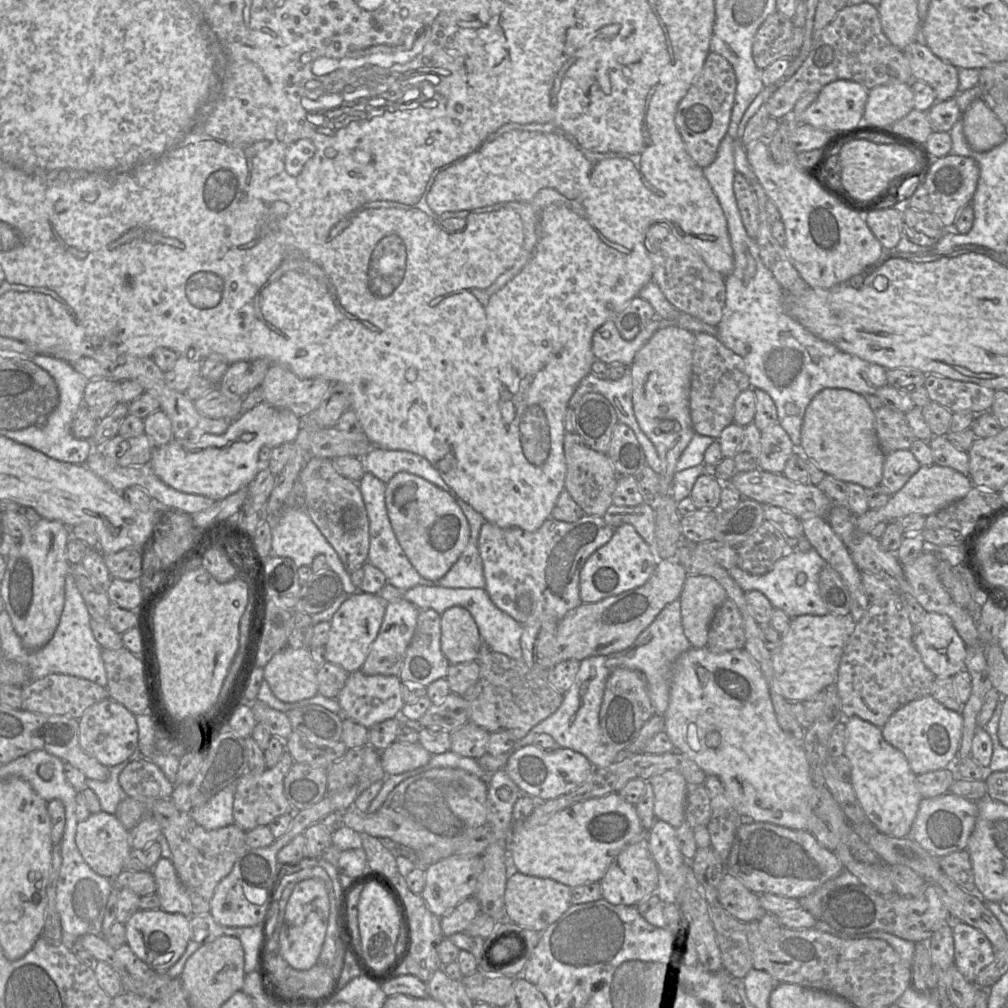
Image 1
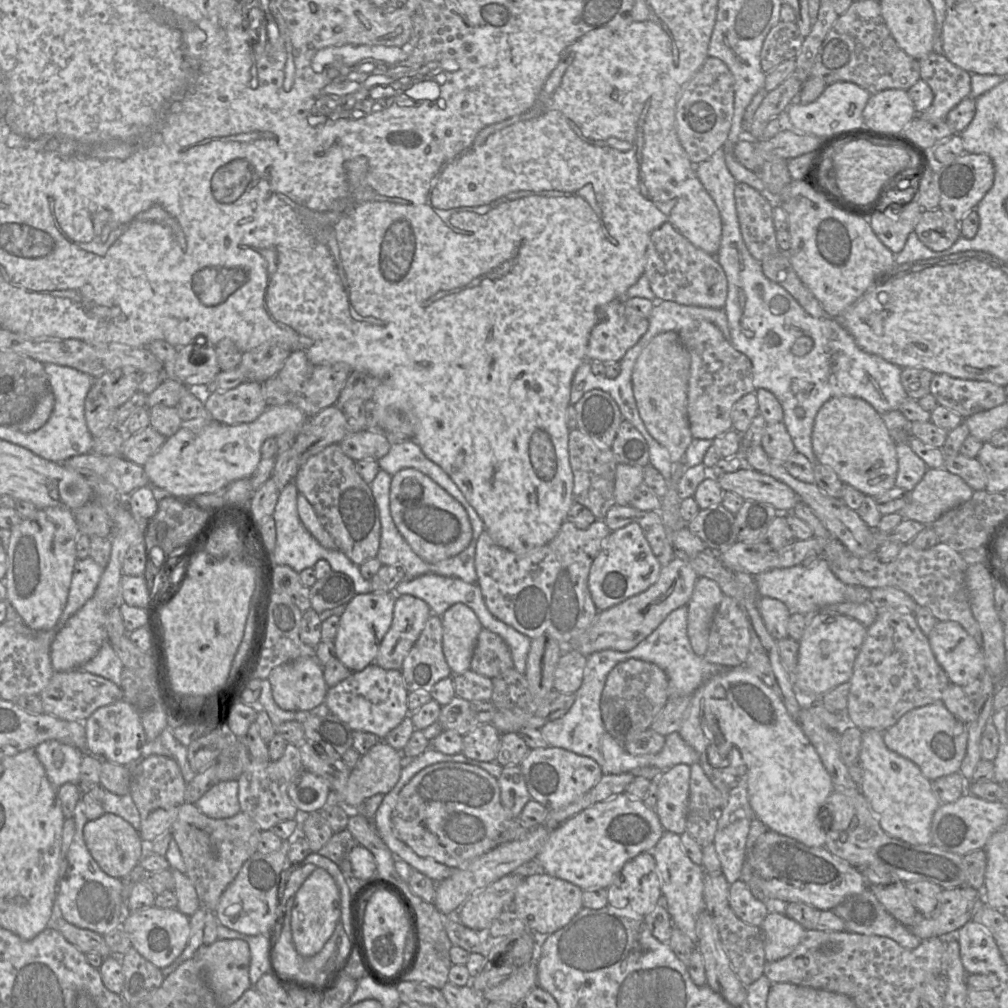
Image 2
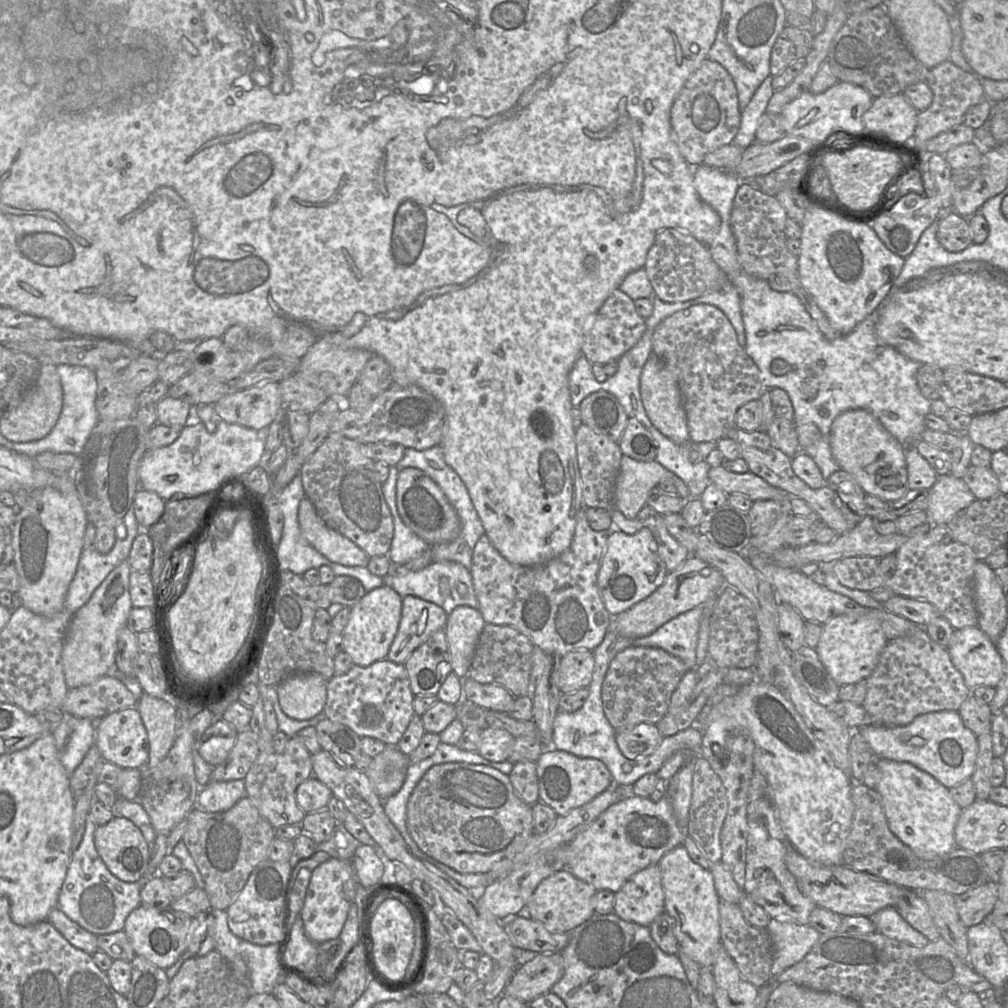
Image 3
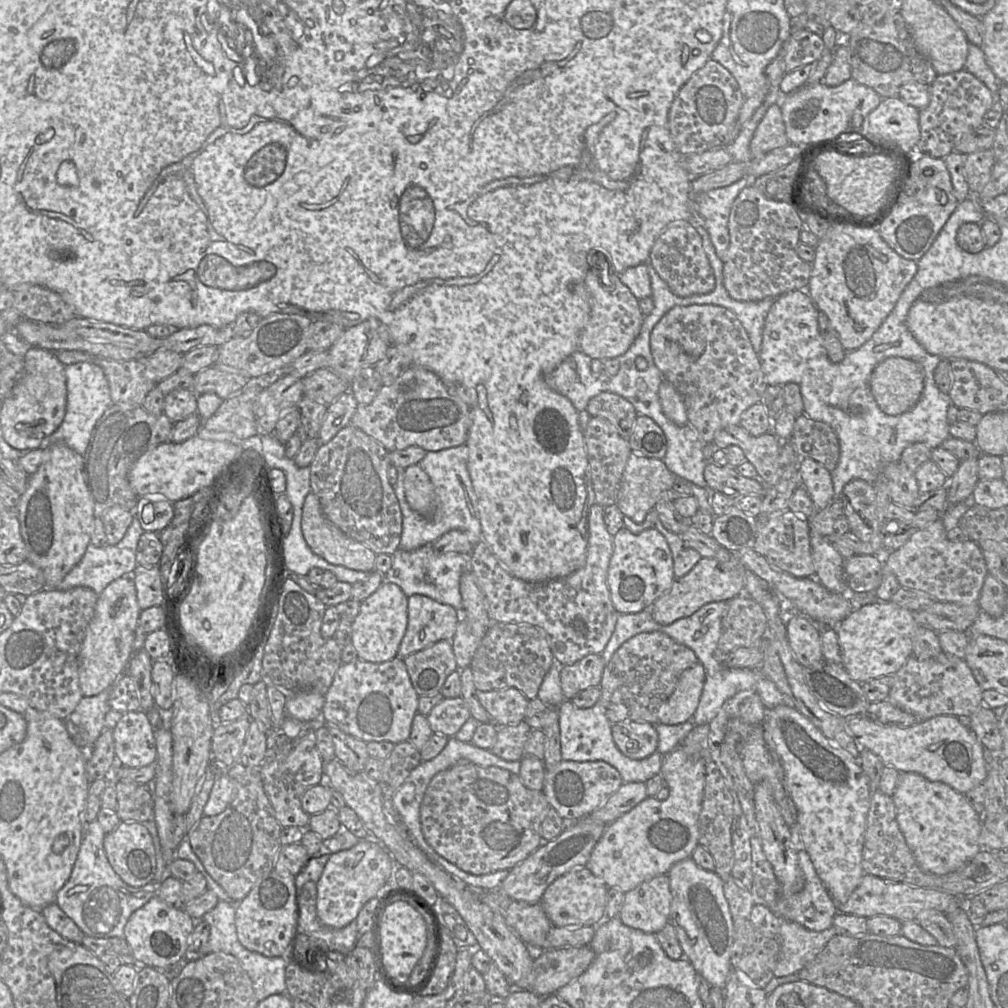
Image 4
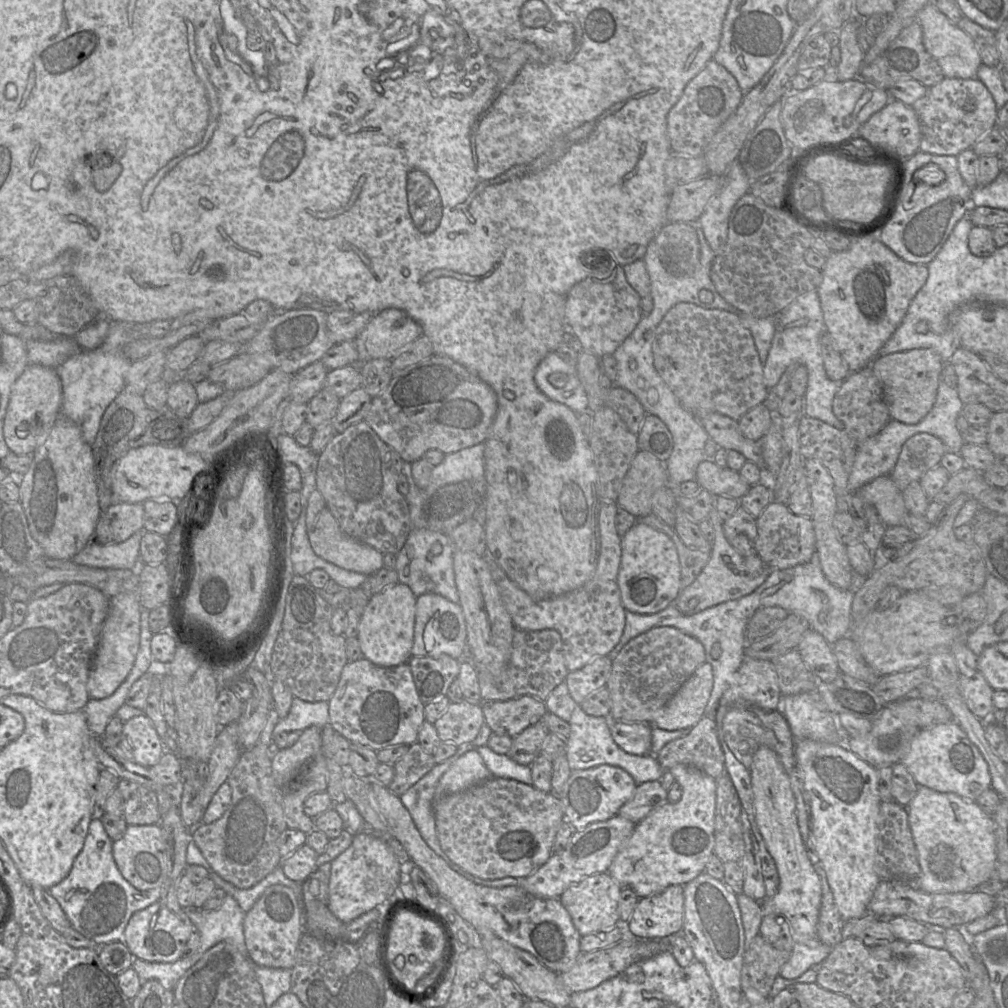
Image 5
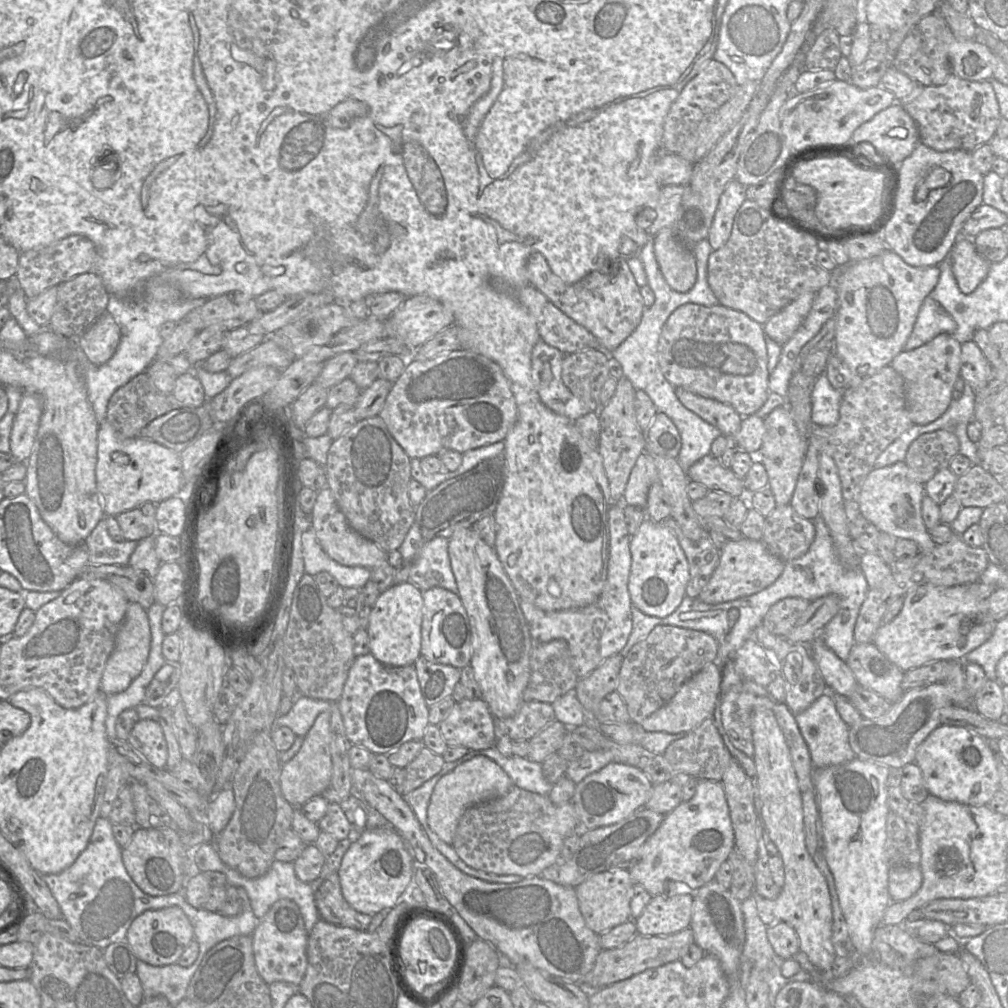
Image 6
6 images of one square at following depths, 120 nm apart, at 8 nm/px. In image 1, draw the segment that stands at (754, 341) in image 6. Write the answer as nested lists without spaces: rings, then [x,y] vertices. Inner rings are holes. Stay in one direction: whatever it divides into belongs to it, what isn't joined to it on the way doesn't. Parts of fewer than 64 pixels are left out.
[[[695,333],[689,403],[695,433],[718,440],[723,429],[734,422],[736,397],[750,387],[743,357],[728,349],[717,336]]]

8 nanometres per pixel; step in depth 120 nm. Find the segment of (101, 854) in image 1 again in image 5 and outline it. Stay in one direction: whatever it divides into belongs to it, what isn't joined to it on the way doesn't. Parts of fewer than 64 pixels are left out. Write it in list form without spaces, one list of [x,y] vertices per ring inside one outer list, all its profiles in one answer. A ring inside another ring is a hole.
[[[159,824],[128,825],[122,838],[113,841],[112,854],[122,876],[138,890],[159,888],[167,875],[167,841]]]

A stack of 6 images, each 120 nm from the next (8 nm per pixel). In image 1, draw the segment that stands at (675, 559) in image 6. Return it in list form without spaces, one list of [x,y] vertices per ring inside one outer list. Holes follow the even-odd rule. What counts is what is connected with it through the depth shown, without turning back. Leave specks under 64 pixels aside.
[[[631,524],[615,528],[612,538],[598,548],[585,562],[580,572],[582,604],[594,603],[644,585],[657,567],[650,547]]]

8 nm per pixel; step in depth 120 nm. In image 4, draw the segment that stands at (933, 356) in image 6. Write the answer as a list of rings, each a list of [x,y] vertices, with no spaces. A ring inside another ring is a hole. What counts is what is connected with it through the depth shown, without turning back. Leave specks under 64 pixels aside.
[[[887,358],[874,368],[870,377],[870,390],[876,403],[890,416],[912,409],[924,386],[923,365],[908,358]]]

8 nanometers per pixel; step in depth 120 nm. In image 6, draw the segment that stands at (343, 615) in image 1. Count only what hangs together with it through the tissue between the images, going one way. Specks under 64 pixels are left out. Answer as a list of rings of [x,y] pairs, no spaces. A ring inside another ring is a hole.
[[[409,582],[394,584],[377,597],[366,631],[370,653],[387,666],[414,665],[421,655],[422,592]]]

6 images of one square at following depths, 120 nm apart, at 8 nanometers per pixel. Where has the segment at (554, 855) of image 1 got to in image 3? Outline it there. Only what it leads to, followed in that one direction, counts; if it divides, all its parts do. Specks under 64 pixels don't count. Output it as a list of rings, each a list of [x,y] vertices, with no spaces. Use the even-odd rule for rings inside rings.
[[[666,794],[658,802],[653,802],[649,797],[634,795],[609,806],[566,845],[566,868],[563,870],[569,870],[576,878],[590,884],[597,891],[609,890],[616,893],[635,873],[650,865],[658,865],[667,852],[682,845],[686,835],[686,831],[677,823],[671,801]]]

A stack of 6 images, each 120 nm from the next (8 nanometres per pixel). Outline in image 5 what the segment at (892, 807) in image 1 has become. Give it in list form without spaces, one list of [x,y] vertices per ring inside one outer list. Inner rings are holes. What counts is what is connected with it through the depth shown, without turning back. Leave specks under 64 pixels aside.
[[[919,785],[913,799],[904,807],[917,850],[920,877],[916,886],[920,890],[927,893],[972,892],[991,878],[998,863],[995,826],[992,817],[975,802],[951,792],[937,792]]]

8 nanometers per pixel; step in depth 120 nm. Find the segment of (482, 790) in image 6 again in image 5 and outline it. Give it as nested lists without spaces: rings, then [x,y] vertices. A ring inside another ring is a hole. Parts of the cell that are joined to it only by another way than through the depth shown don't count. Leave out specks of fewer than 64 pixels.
[[[471,750],[459,757],[438,780],[434,801],[464,791],[493,777],[481,755]]]

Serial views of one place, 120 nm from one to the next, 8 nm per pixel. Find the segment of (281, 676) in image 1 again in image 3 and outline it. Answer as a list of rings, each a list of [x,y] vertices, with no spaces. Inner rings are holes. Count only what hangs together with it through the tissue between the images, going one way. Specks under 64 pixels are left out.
[[[316,672],[285,677],[276,686],[283,712],[295,720],[309,720],[318,715],[326,703],[327,682]]]

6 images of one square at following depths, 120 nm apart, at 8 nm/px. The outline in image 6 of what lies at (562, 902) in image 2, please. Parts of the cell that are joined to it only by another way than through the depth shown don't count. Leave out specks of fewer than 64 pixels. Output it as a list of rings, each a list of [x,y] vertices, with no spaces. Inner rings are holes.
[[[610,869],[592,875],[575,887],[579,909],[586,925],[600,935],[630,920],[630,902],[634,893],[634,885],[627,869]]]

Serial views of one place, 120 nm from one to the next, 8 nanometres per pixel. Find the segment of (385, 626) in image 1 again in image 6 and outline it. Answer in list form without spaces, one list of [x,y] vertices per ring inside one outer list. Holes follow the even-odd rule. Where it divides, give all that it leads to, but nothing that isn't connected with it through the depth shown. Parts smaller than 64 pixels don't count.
[[[433,587],[423,591],[422,598],[421,655],[432,662],[459,669],[469,665],[472,655],[471,627],[466,609],[458,594],[442,587]]]

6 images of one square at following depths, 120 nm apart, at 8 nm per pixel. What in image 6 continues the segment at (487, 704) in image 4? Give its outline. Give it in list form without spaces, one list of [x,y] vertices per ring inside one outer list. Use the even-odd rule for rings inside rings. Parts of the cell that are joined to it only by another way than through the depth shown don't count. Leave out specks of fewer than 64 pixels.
[[[523,701],[518,711],[508,718],[495,718],[498,735],[507,735],[512,740],[530,740],[548,724],[556,720],[550,703]]]

